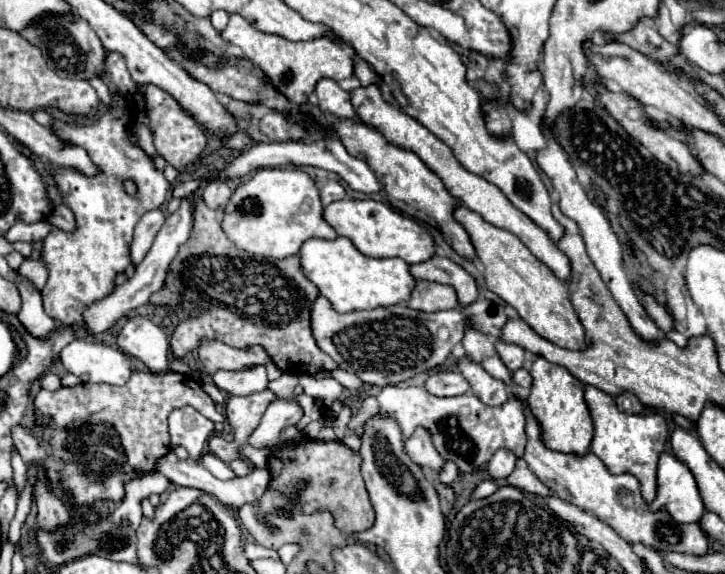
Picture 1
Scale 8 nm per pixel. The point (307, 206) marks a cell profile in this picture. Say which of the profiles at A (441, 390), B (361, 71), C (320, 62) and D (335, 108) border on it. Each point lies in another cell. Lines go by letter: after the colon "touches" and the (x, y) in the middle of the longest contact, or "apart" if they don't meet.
A: apart
B: apart
C: apart
D: apart

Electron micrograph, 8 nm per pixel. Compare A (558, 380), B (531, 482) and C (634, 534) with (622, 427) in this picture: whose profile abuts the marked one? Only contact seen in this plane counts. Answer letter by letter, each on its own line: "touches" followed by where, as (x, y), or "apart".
A: touches (590, 417)
B: apart
C: touches (621, 474)

